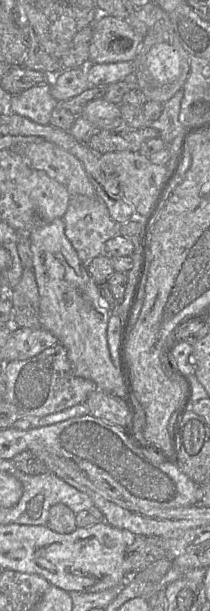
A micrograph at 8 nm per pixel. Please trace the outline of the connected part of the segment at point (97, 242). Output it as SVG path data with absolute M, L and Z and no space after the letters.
M96 195L70 197L62 219L66 237L85 264L102 254L104 243L118 234L119 224L110 217L106 204Z

